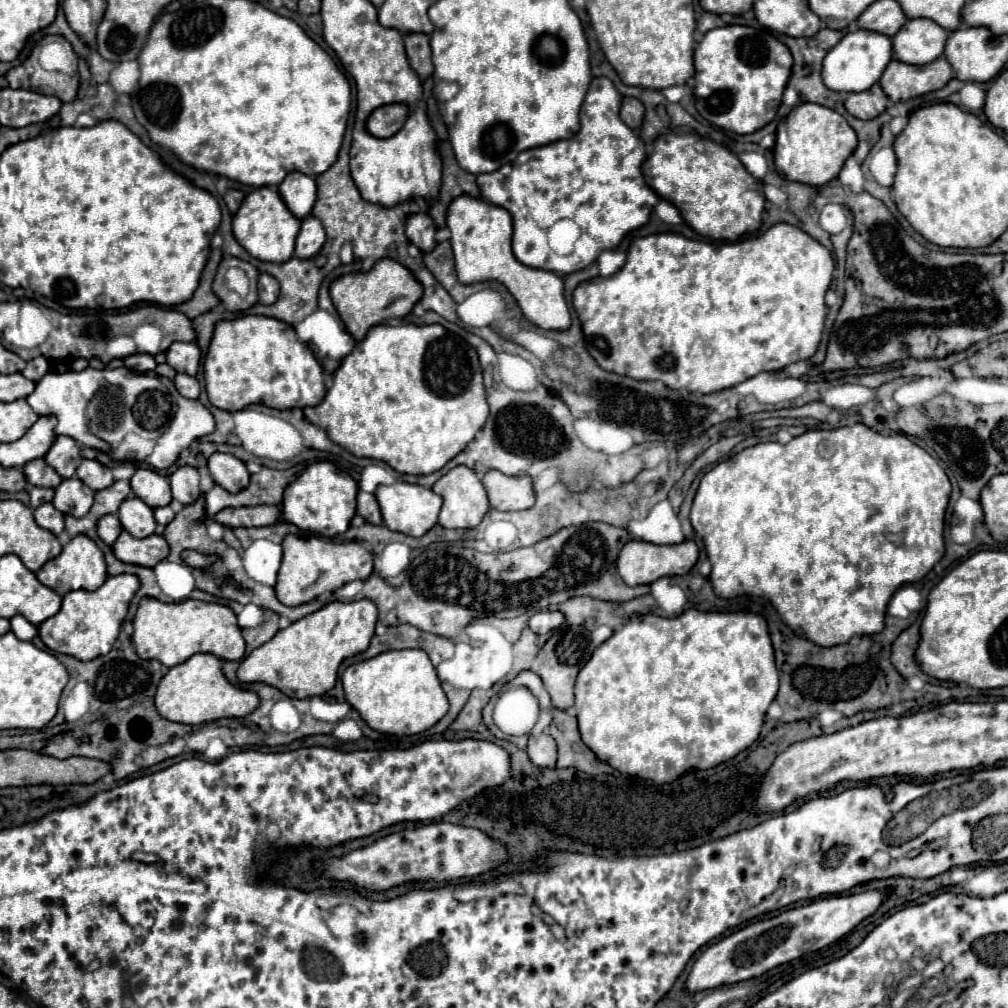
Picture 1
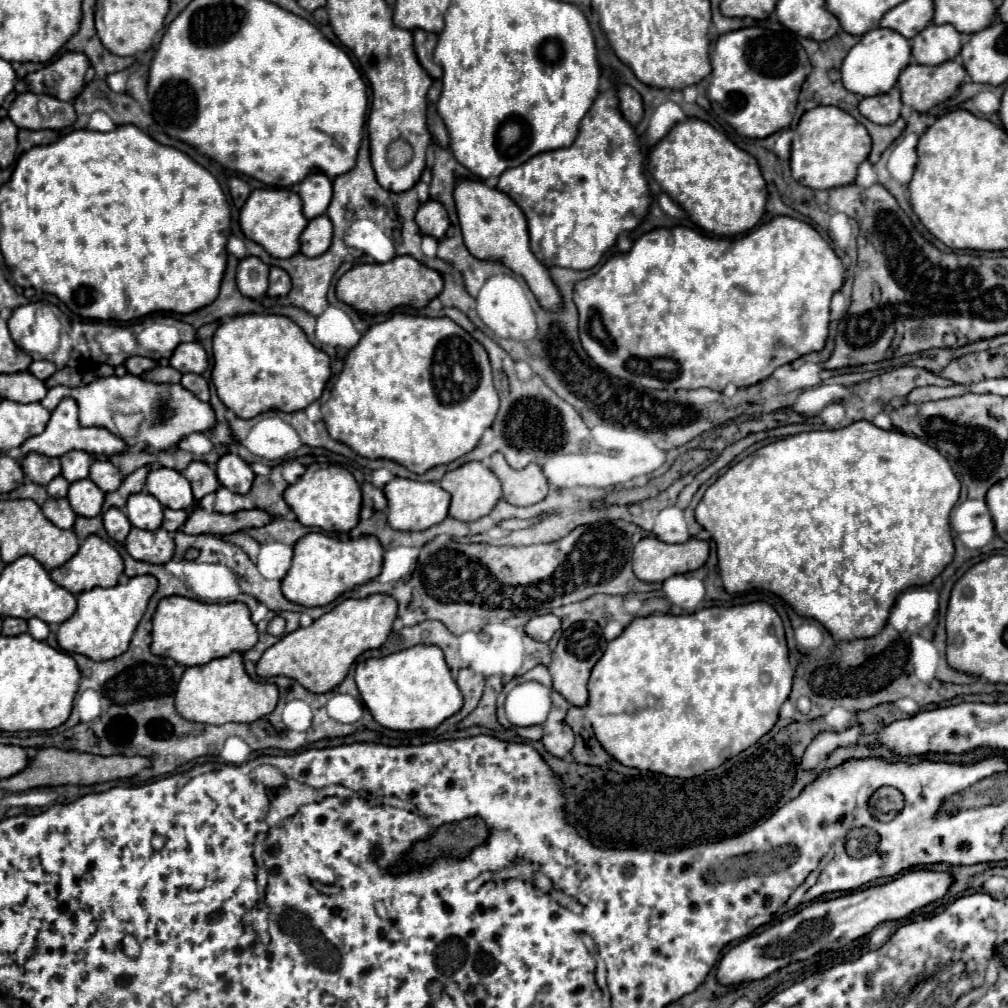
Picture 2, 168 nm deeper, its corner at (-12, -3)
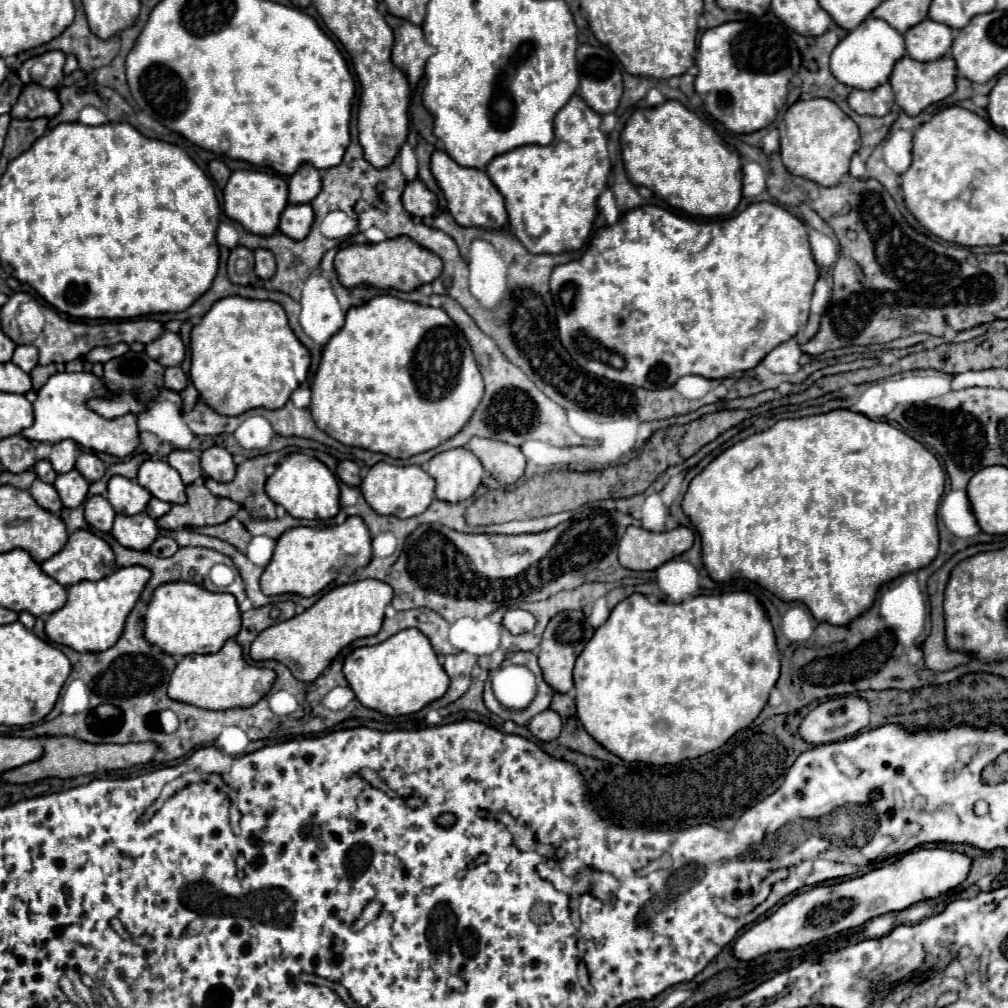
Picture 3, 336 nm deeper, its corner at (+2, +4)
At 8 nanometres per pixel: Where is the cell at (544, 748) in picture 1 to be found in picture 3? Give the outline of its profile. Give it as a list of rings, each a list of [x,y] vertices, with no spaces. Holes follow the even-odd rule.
[[[546,709],[542,713],[538,713],[530,725],[528,725],[530,733],[534,737],[538,737],[540,741],[552,741],[560,735],[560,729],[562,729],[562,719],[558,717],[558,713],[554,713],[552,709]]]

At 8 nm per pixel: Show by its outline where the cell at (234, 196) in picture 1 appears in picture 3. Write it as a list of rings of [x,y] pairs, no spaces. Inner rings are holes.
[[[216,159],[216,161],[210,161],[208,171],[210,171],[212,179],[218,183],[218,187],[224,187],[226,181],[230,179],[230,169],[228,169],[222,161],[218,161],[218,159]]]

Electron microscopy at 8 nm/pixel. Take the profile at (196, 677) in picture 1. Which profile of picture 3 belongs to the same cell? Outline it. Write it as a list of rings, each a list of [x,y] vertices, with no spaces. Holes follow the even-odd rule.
[[[228,639],[218,653],[212,655],[186,655],[174,669],[168,683],[168,697],[208,711],[248,709],[256,705],[272,687],[274,671],[252,667],[244,661],[242,649],[236,639]]]

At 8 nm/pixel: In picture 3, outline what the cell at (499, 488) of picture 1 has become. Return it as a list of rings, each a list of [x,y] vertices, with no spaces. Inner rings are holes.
[[[472,437],[466,447],[480,459],[486,473],[500,485],[514,485],[526,471],[526,457],[514,445]]]

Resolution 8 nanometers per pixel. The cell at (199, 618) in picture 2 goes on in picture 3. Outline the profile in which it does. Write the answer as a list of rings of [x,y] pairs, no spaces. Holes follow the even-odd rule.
[[[174,581],[160,585],[144,615],[144,639],[172,657],[186,657],[192,653],[218,653],[220,647],[238,635],[240,609],[230,593],[210,593],[194,583]]]

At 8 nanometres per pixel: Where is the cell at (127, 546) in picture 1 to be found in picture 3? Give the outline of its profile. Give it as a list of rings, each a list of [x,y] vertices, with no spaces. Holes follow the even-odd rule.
[[[146,513],[138,515],[116,515],[114,527],[112,527],[112,537],[128,549],[134,551],[148,551],[150,545],[158,537],[158,525],[152,517]]]

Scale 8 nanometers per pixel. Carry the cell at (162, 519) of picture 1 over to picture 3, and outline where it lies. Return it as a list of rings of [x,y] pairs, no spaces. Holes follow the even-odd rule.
[[[152,497],[150,499],[150,503],[148,503],[148,507],[146,507],[146,513],[152,517],[152,519],[160,519],[160,517],[164,517],[168,511],[170,511],[170,503],[166,503],[166,501],[158,501],[156,497]]]

